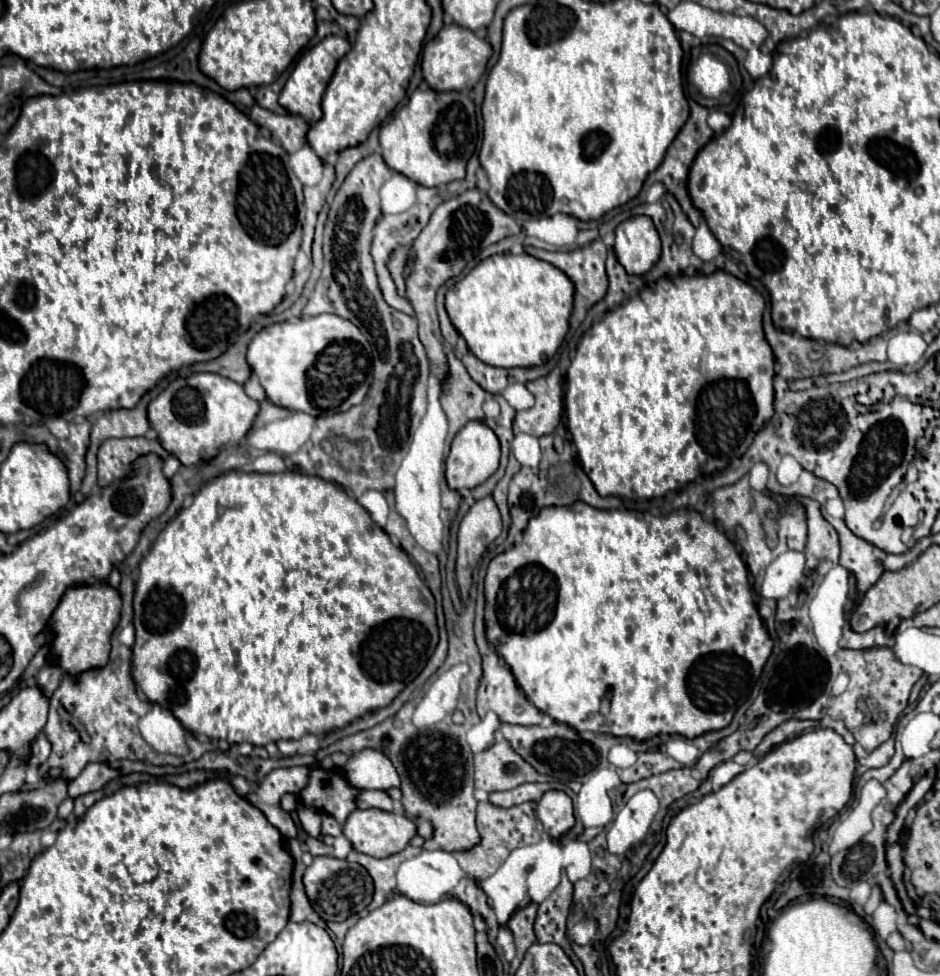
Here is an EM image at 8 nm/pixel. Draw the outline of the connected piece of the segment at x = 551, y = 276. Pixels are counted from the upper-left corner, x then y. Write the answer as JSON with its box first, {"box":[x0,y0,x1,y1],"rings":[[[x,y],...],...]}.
{"box":[445,252,573,368],"rings":[[[527,252],[517,256],[493,254],[481,260],[463,280],[449,288],[445,308],[457,332],[465,338],[469,352],[473,352],[481,362],[501,368],[541,366],[557,352],[565,334],[569,332],[569,312],[573,312],[573,284],[569,284],[569,276],[565,276],[565,272],[553,268],[553,264],[545,264],[543,260],[529,256]]]}

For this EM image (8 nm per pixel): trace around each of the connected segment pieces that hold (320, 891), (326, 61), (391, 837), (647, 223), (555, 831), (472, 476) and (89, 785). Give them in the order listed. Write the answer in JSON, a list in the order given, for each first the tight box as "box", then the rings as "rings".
[{"box":[303,856,373,922],"rings":[[[317,856],[313,860],[313,864],[305,870],[303,884],[305,884],[305,892],[311,900],[313,910],[325,922],[329,922],[329,920],[343,922],[351,914],[365,910],[373,898],[373,880],[371,880],[369,872],[361,864],[351,866],[347,860],[337,860],[331,856]]]},{"box":[279,36,351,124],"rings":[[[327,36],[327,38],[323,38],[317,46],[313,46],[311,50],[307,50],[307,52],[299,58],[299,62],[295,64],[289,80],[285,82],[285,86],[283,86],[281,94],[279,94],[279,104],[281,104],[287,112],[299,114],[299,116],[303,116],[307,122],[311,122],[311,124],[317,122],[317,120],[321,120],[321,116],[323,116],[323,112],[321,112],[323,92],[325,92],[329,80],[333,78],[339,60],[349,52],[349,48],[351,48],[351,44],[349,44],[345,38],[341,38],[341,36]]]},{"box":[343,808,417,858],"rings":[[[355,808],[343,826],[343,834],[351,840],[351,844],[357,852],[369,854],[373,858],[387,858],[387,856],[401,852],[411,842],[411,838],[417,836],[417,822],[407,816],[401,816],[395,812],[385,812],[379,808],[367,808],[367,810]]]},{"box":[615,216,661,274],"rings":[[[633,216],[615,230],[615,254],[629,274],[645,274],[661,256],[661,238],[649,216]]]},{"box":[535,790,575,840],"rings":[[[547,790],[543,798],[537,802],[535,812],[545,832],[549,832],[555,840],[569,832],[575,824],[571,798],[563,790]]]},{"box":[445,420,501,490],"rings":[[[469,420],[469,424],[465,424],[453,438],[451,452],[445,460],[447,466],[445,476],[449,488],[461,490],[461,488],[475,488],[483,484],[491,474],[495,474],[499,466],[499,456],[501,456],[501,448],[495,432],[487,424],[481,424],[481,420]]]},{"box":[69,762,119,798],"rings":[[[89,762],[83,772],[69,782],[69,796],[77,798],[81,794],[87,792],[95,792],[99,788],[103,788],[109,780],[117,778],[119,772],[115,768],[111,768],[109,764],[101,764],[101,762]]]}]

